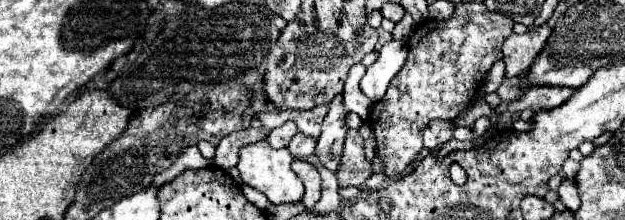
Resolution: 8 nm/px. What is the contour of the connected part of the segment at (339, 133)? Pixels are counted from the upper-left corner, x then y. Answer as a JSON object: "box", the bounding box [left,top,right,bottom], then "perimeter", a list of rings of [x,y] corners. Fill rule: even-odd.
{"box":[314,94,350,172],"perimeter":[[[336,94],[334,100],[328,104],[328,114],[324,118],[322,134],[320,134],[318,144],[316,144],[314,154],[318,156],[320,164],[332,172],[336,172],[338,164],[340,164],[342,144],[344,144],[344,138],[348,132],[348,126],[346,126],[348,112],[350,110],[346,110],[342,94]]]}

